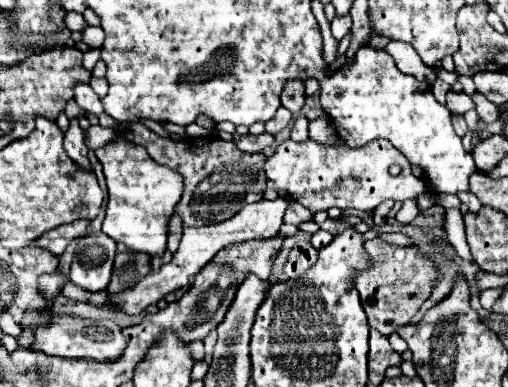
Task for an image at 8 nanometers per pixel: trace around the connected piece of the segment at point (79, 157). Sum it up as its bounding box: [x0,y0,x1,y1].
[64,119,92,171]

